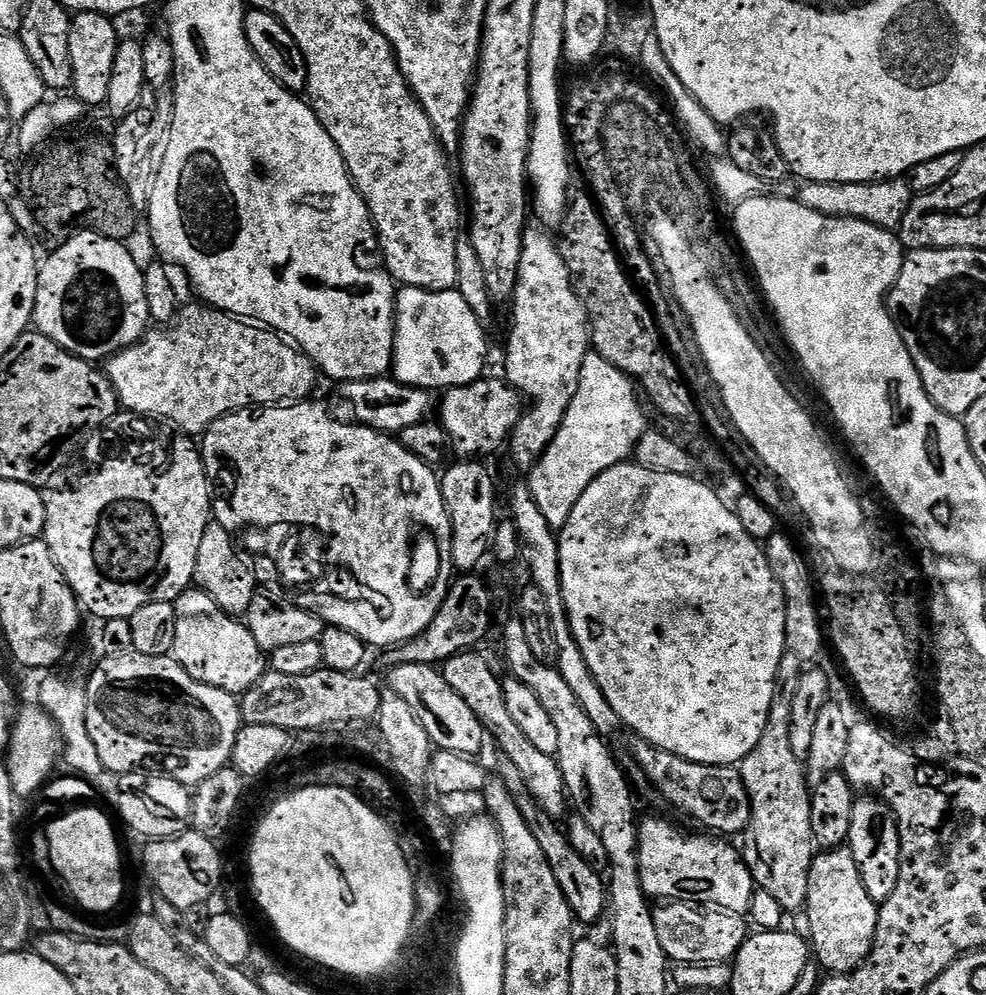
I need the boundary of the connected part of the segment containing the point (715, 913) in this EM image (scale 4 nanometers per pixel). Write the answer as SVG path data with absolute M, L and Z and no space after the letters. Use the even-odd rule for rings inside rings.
M664 902L653 911L654 930L658 932L659 945L667 959L676 966L727 965L735 957L750 935L745 917L738 912L726 912L715 906L693 906L687 902Z

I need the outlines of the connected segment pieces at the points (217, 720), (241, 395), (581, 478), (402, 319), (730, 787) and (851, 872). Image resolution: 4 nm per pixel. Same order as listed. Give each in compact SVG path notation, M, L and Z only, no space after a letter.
M112 688L112 692L96 692L96 696L92 696L92 704L86 704L86 727L104 769L120 768L121 773L126 773L144 770L151 765L190 790L195 790L199 784L206 782L206 778L233 763L232 752L239 734L236 720L238 724L238 700L229 695L225 697L225 715L217 716L212 716L208 708L176 708L176 704L164 704L164 700L152 700L152 704L140 704L140 708L136 708L136 696L124 696L124 692L116 692L116 688Z
M199 306L200 308L188 308L179 313L178 319L171 325L170 330L152 330L142 337L139 342L132 344L122 352L117 352L106 364L106 375L114 386L117 401L124 404L140 418L155 418L160 422L167 422L173 429L187 434L193 438L199 437L208 431L211 424L218 418L222 418L228 412L239 412L241 408L253 406L280 406L285 402L304 402L309 399L312 387L316 384L318 369L309 356L297 350L287 339L281 338L276 332L264 326L255 326L243 319L230 316L227 312L218 312L211 306Z
M590 350L584 356L578 390L571 399L571 406L567 408L552 444L533 465L527 481L538 510L553 531L558 532L564 527L579 498L597 477L614 465L623 463L633 453L636 441L648 426L635 395L637 396L635 385L624 372L618 370L612 363L606 362L595 350Z
M401 287L396 293L391 375L399 384L427 390L447 390L474 383L485 375L488 340L484 328L474 310L466 306L466 298L462 298L459 290L431 292L425 288Z
M633 739L632 756L636 759L636 764L640 767L640 772L656 787L656 792L668 804L673 804L680 812L685 812L692 820L697 820L701 824L701 829L712 834L719 834L724 838L732 838L735 834L743 833L752 817L752 804L748 801L748 791L744 785L744 779L740 777L739 771L735 767L722 764L699 764L690 762L678 754L670 754L661 748L654 748L651 744L644 743L643 740Z
M841 846L824 850L813 859L808 879L807 912L810 948L815 963L817 960L825 968L825 973L855 972L864 965L864 959L871 954L874 946L880 910L862 882L851 848Z

